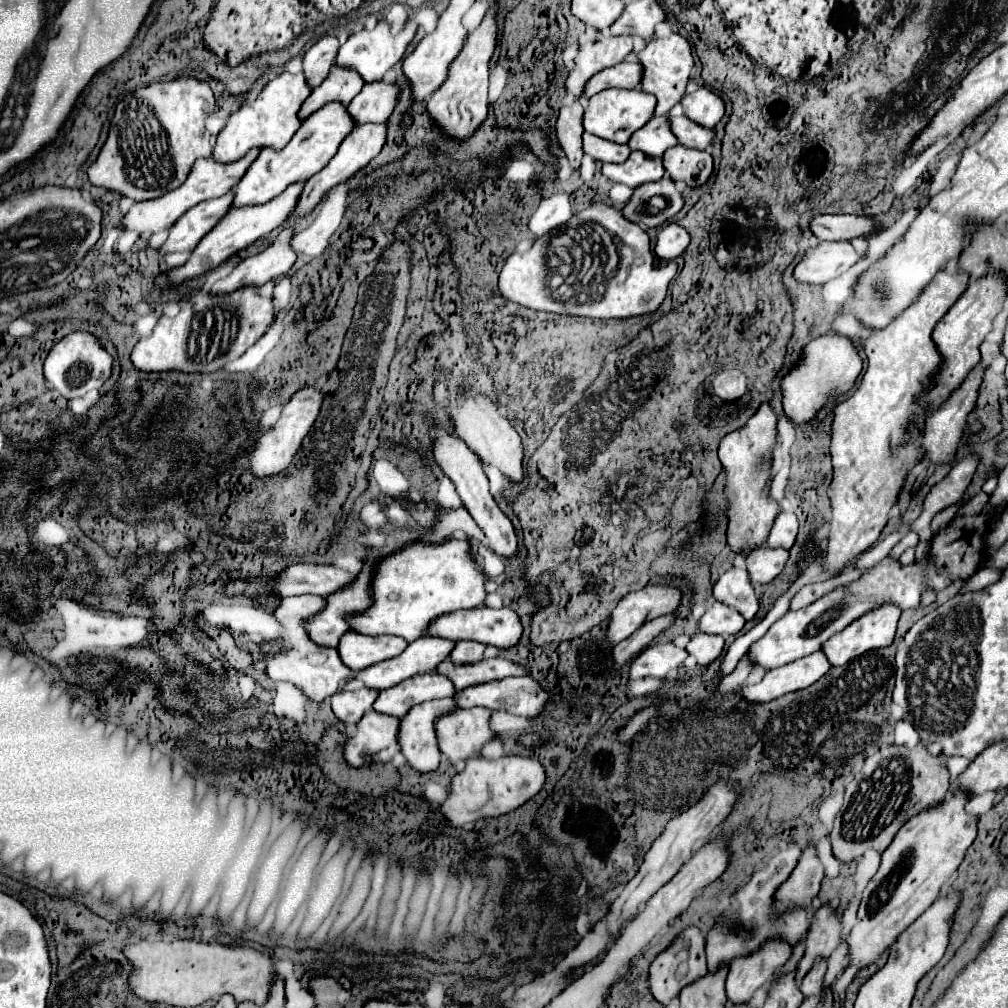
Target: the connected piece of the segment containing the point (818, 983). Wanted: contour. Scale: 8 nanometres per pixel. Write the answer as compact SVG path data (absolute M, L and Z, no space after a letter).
M828 959L824 961L816 961L816 965L812 965L812 969L806 973L806 977L800 983L800 991L804 995L816 995L822 989L822 981L826 975L826 967L828 967Z

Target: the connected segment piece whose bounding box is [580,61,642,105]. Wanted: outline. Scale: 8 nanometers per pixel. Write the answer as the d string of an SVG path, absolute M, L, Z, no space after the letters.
M622 61L614 67L602 69L600 73L592 75L588 85L584 87L584 93L580 97L582 105L586 105L586 101L610 87L618 87L618 89L636 89L640 83L640 75L642 75L642 67L638 61Z

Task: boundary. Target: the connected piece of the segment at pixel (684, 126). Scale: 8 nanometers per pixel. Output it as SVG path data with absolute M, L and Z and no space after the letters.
M668 115L668 123L672 125L672 133L676 135L678 143L692 149L710 149L714 131L704 129L698 123L692 123L688 117L672 117Z

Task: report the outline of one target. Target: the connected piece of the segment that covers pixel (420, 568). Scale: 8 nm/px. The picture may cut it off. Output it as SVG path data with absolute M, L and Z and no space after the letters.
M448 537L436 545L412 541L374 563L370 581L372 605L362 613L348 613L344 619L358 633L400 635L410 643L422 637L428 623L438 615L480 607L486 597L484 581L486 577L470 561L468 541L456 537Z

